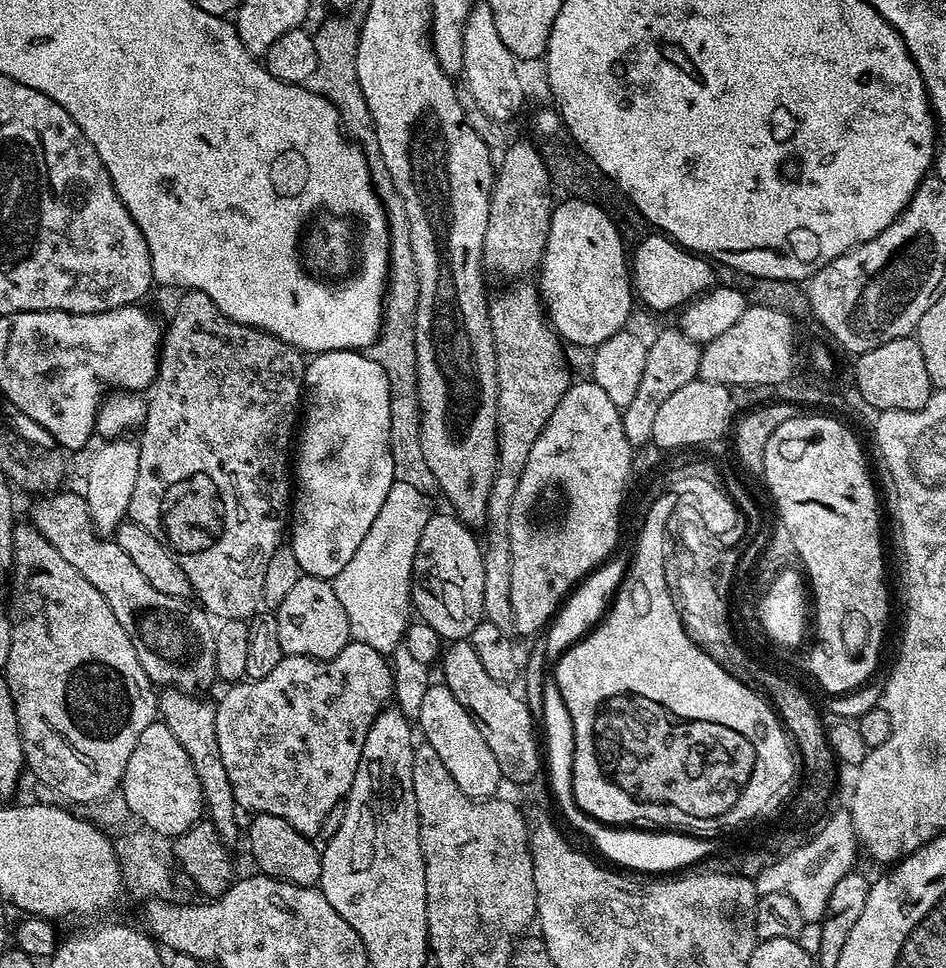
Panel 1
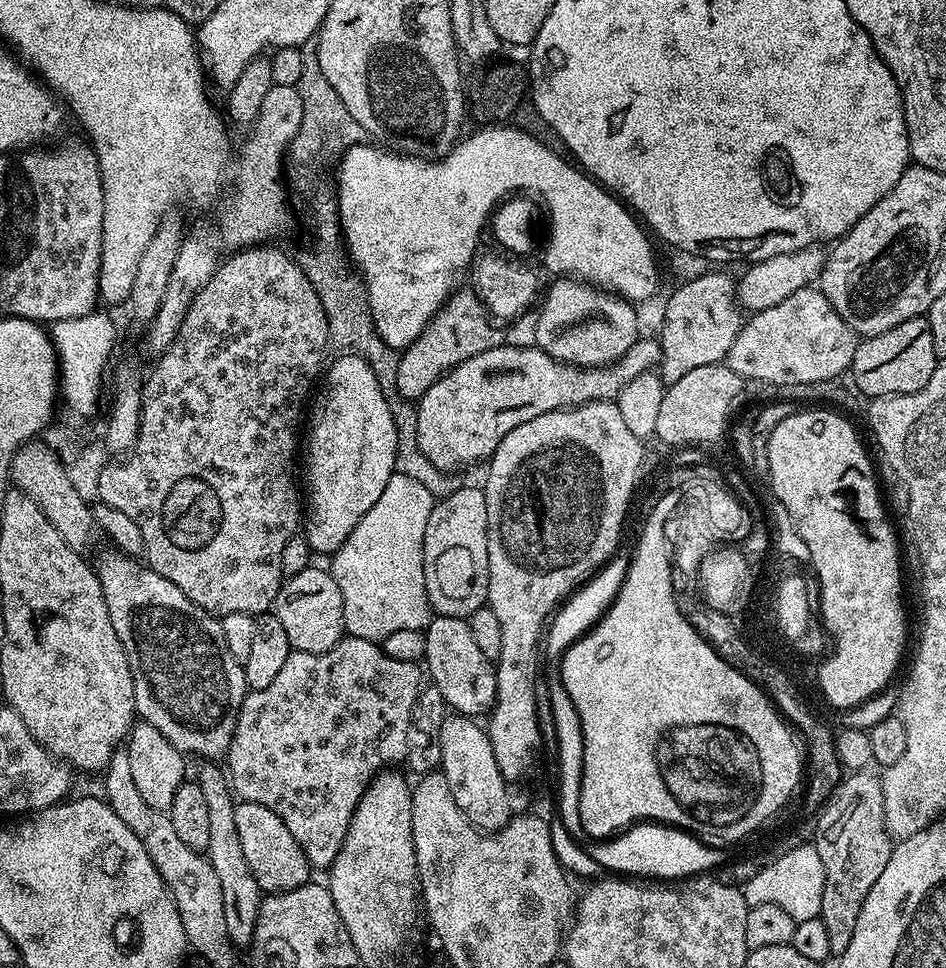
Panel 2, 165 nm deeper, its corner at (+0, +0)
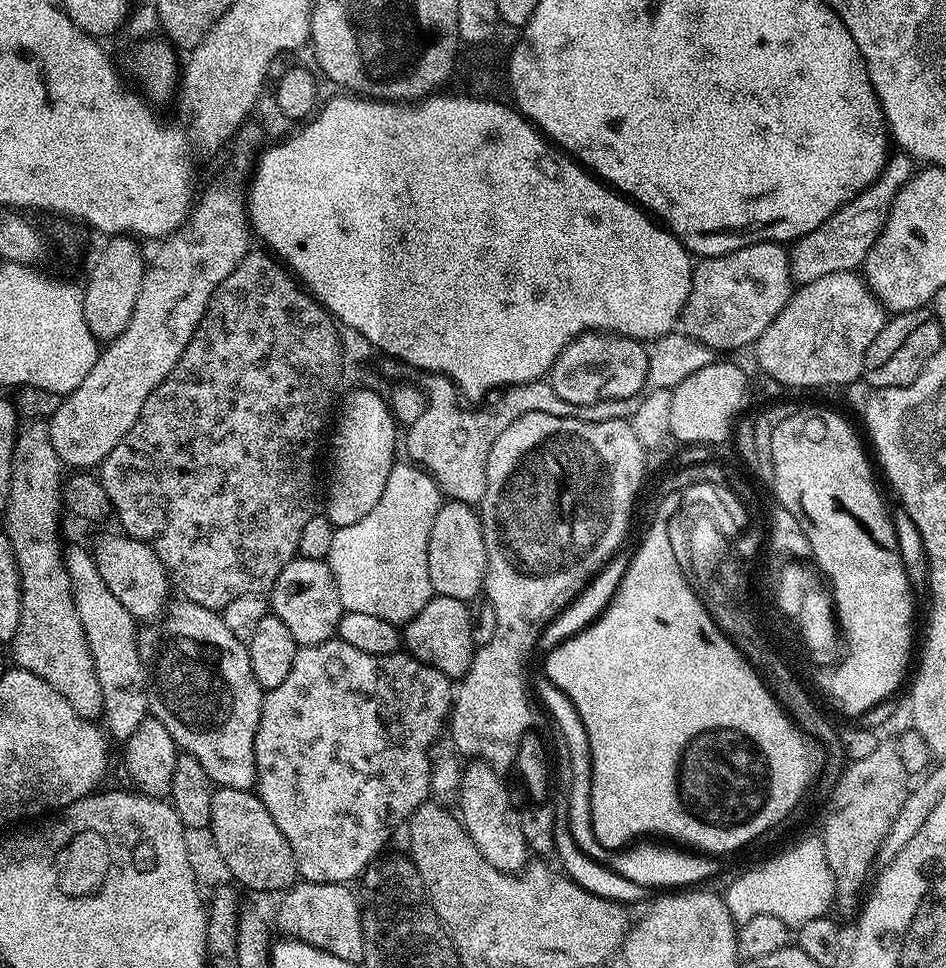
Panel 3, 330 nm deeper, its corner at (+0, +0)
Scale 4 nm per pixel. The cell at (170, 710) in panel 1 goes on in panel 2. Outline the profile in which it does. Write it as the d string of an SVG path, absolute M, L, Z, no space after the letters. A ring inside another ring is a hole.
M204 762L200 768L198 783L202 794L206 797L206 806L210 817L210 842L206 853L208 861L218 873L218 883L222 886L222 903L226 930L230 933L230 942L237 950L244 950L252 943L254 926L258 922L258 910L262 893L258 882L254 882L254 874L250 874L250 865L242 854L242 842L238 842L238 830L234 827L234 793L225 769L219 763Z

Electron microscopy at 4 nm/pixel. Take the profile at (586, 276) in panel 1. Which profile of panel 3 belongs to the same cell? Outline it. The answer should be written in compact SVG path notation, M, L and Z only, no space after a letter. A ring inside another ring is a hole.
M585 332L560 351L550 373L550 383L561 398L575 404L630 398L645 391L647 365L648 350L641 341L607 332Z

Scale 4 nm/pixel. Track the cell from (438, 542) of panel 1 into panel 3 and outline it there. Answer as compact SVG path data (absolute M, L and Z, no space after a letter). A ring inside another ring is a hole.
M457 500L441 503L434 518L434 526L430 526L428 569L432 591L437 596L471 602L481 595L484 575L488 572L488 555L480 525L480 513L473 505Z

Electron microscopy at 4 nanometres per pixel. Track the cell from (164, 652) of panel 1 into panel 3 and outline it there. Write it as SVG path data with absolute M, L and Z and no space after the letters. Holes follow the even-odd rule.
M186 599L179 603L173 603L166 614L155 622L145 623L138 632L138 654L148 672L150 685L148 707L151 715L170 730L170 738L174 738L177 749L202 762L202 770L206 770L213 785L249 790L256 783L254 734L262 714L264 692L258 678L254 678L254 670L250 670L247 643L230 634L230 626L226 626L219 611L203 608Z

